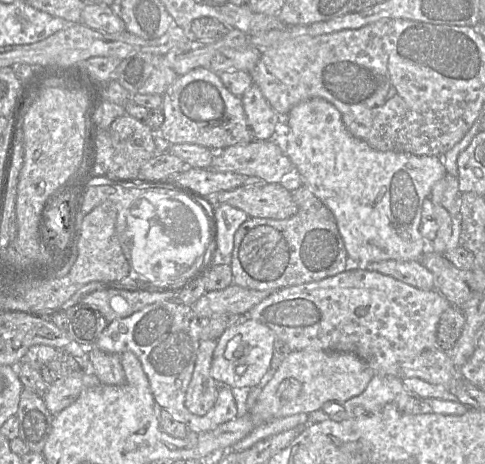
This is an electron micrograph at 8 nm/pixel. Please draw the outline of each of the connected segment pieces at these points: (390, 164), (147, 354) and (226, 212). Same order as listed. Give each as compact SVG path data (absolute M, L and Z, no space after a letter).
M312 98L302 101L295 105L287 116L290 133L285 147L285 153L292 162L295 172L300 175L303 185L305 185L333 213L348 254L350 265L367 265L371 262L385 260L420 261L422 255L430 248L428 242L423 238L419 230L422 204L426 198L429 199L433 186L448 174L441 162L441 157L417 156L397 151L378 151L372 148L367 142L353 136L346 128L341 113L333 104L323 98Z
M169 299L147 305L128 317L110 322L101 333L96 346L103 352L119 356L126 351L134 353L148 378L158 407L168 411L190 432L203 433L237 418L239 414L231 388L224 385L219 385L216 402L206 415L196 416L185 406L185 394L192 379L202 326L203 322L191 306Z
M228 204L216 205L217 250L216 264L225 263L231 266L234 235L238 228L248 220L244 211Z

